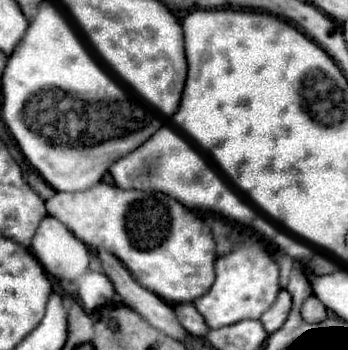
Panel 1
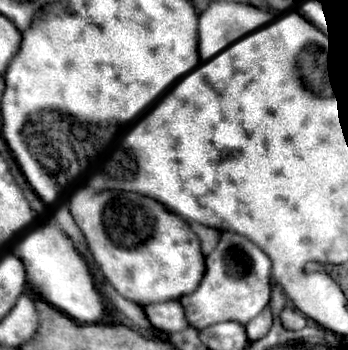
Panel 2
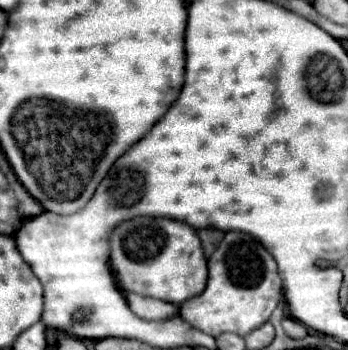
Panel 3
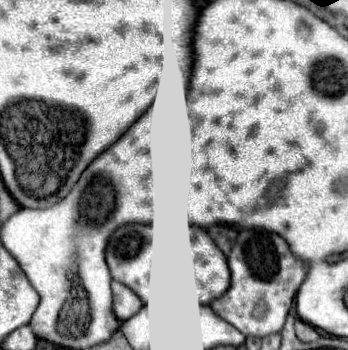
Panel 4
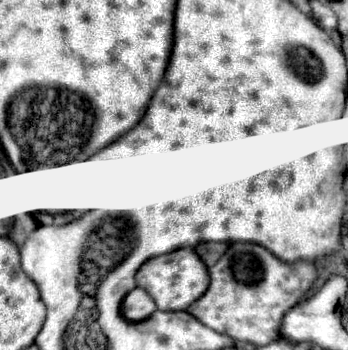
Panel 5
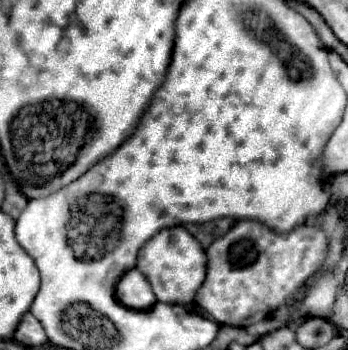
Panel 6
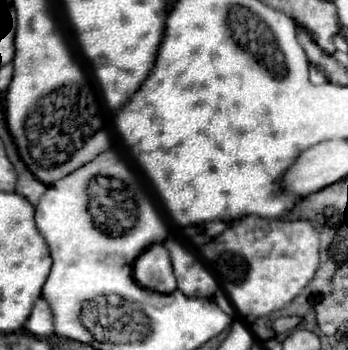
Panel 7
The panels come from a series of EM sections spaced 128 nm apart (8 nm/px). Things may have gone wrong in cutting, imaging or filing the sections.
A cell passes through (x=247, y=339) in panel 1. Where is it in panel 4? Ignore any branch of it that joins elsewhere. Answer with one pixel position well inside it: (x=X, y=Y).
(x=252, y=346)

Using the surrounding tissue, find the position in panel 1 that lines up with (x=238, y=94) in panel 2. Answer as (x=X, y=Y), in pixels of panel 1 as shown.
(x=230, y=117)

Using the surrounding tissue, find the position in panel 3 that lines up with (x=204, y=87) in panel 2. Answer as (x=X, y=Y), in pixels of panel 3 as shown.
(x=211, y=94)

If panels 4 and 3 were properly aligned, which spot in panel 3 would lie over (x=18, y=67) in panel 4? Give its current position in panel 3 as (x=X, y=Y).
(x=40, y=67)

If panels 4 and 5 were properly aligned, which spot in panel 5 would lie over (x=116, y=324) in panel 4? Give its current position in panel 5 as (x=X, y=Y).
(x=132, y=331)

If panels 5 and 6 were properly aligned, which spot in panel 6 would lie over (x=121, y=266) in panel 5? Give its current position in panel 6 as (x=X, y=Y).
(x=116, y=246)

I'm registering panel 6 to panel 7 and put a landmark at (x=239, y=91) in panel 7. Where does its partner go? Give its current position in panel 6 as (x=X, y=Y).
(x=249, y=85)

